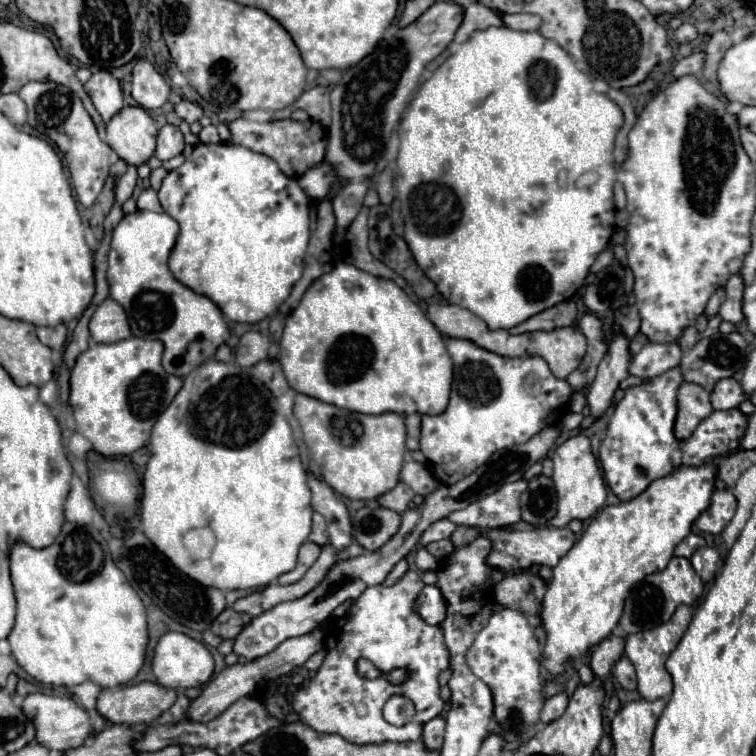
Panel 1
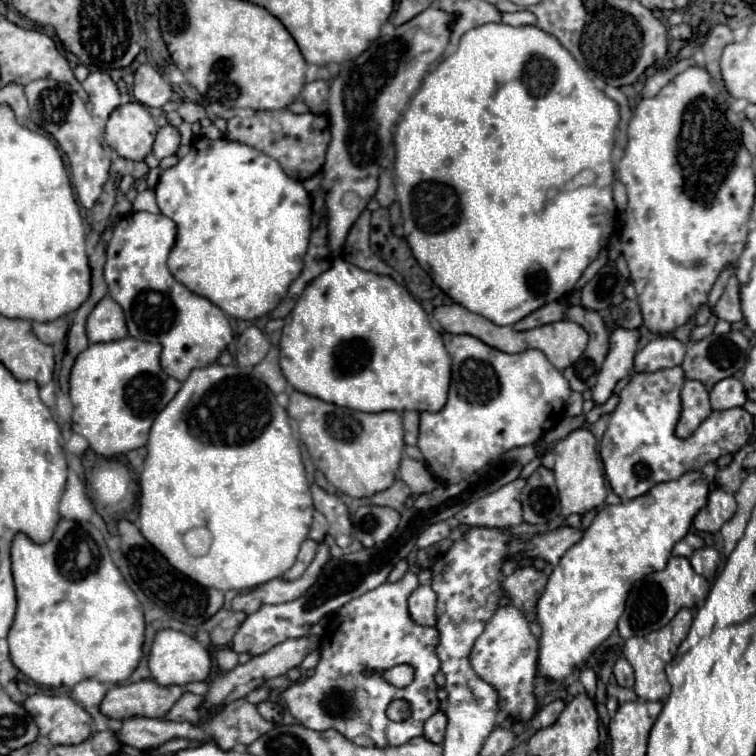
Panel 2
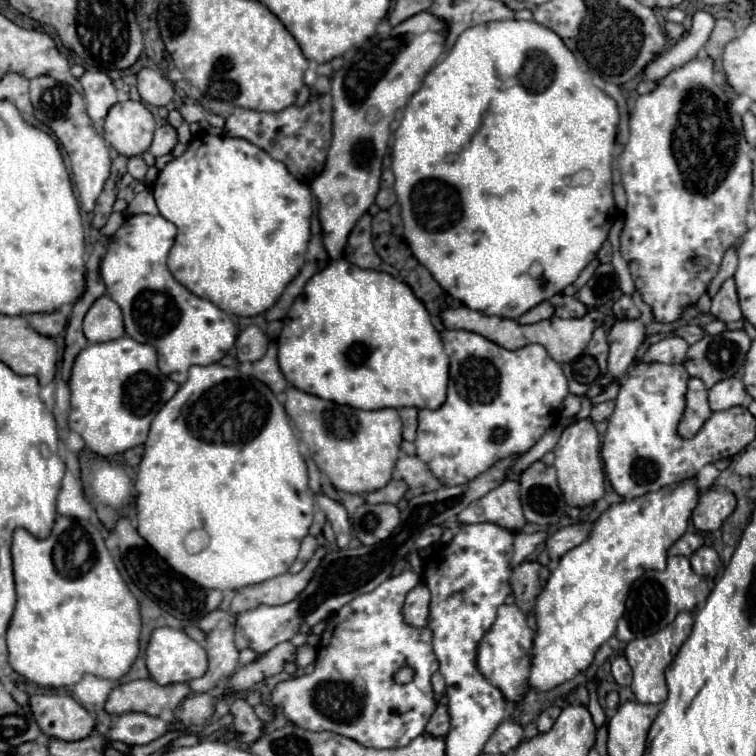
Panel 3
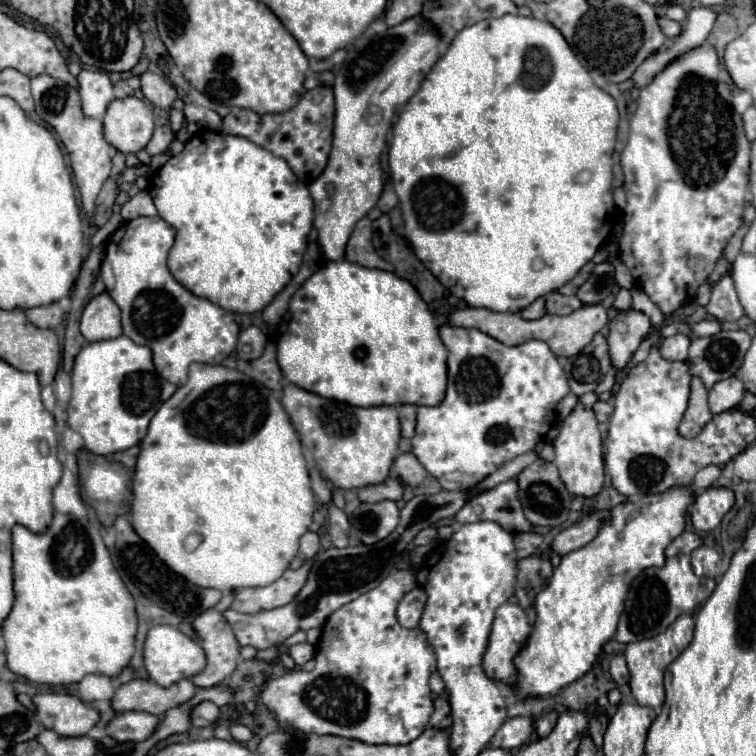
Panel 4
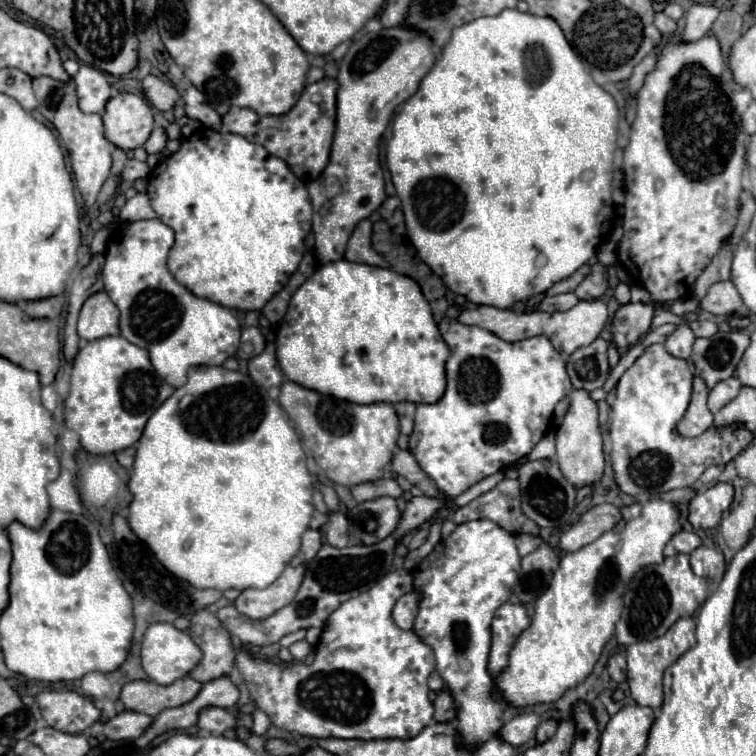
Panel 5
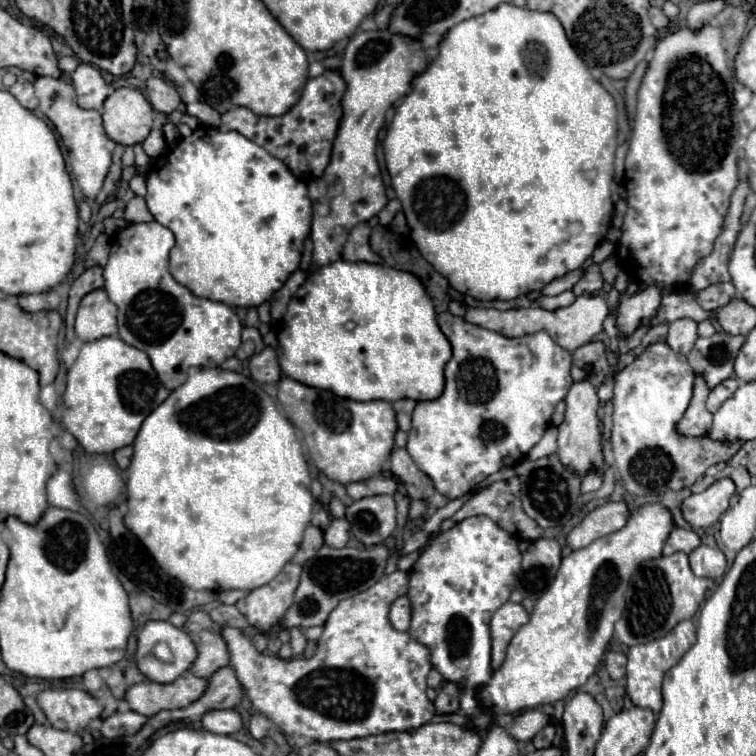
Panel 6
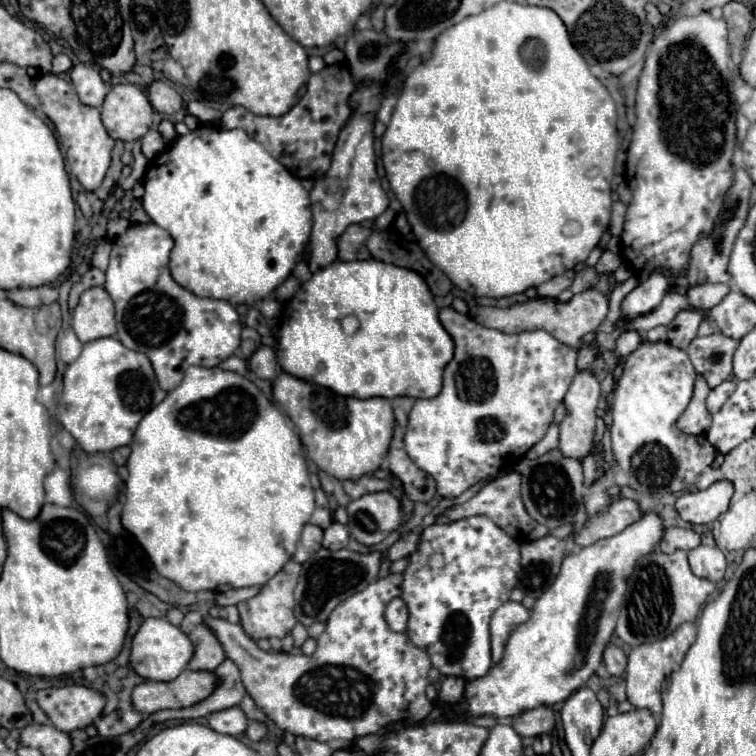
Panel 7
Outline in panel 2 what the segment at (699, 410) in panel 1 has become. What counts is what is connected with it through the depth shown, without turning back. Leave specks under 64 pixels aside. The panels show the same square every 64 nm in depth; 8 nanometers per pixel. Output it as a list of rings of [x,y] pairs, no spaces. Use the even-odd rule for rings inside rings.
[[[696,380],[684,382],[680,398],[682,398],[682,412],[676,426],[676,436],[688,438],[700,426],[700,422],[710,416],[712,408],[708,402],[708,390],[704,388],[704,384]]]

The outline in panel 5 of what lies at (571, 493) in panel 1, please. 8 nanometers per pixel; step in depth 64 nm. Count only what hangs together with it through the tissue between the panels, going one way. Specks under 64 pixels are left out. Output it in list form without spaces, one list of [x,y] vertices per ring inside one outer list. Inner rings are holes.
[[[574,390],[570,394],[570,408],[556,432],[556,462],[574,488],[598,484],[604,472],[604,452],[602,434],[598,426],[598,406],[590,400],[588,392]]]

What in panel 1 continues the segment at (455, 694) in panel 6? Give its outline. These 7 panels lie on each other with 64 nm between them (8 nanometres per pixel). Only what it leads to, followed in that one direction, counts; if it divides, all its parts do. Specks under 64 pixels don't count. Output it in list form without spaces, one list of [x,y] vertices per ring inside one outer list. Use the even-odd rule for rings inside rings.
[[[438,716],[424,724],[424,734],[422,734],[422,744],[426,750],[440,750],[442,740],[444,740],[444,720]]]

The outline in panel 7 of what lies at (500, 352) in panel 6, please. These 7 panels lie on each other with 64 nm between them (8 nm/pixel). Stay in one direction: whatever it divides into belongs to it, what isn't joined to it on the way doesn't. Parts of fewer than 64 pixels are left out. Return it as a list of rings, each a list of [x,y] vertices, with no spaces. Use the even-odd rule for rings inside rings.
[[[442,308],[440,310],[440,322],[444,326],[444,330],[452,336],[454,340],[454,358],[450,360],[450,364],[444,370],[444,386],[442,392],[436,398],[430,400],[416,400],[410,416],[408,416],[408,426],[406,426],[406,438],[404,438],[404,448],[408,452],[408,456],[412,458],[412,462],[422,468],[426,474],[430,474],[436,480],[436,488],[438,494],[444,498],[458,498],[464,490],[468,490],[470,486],[474,486],[478,480],[484,480],[488,476],[494,476],[496,472],[500,472],[502,468],[516,464],[518,458],[522,458],[548,430],[548,426],[552,424],[554,418],[554,410],[556,406],[564,400],[564,394],[568,390],[568,386],[572,384],[572,378],[576,374],[576,350],[568,348],[564,344],[560,344],[554,336],[550,336],[544,330],[534,330],[534,332],[522,332],[522,334],[504,334],[500,330],[492,330],[492,328],[484,328],[480,324],[476,324],[470,316],[458,314],[452,308]]]

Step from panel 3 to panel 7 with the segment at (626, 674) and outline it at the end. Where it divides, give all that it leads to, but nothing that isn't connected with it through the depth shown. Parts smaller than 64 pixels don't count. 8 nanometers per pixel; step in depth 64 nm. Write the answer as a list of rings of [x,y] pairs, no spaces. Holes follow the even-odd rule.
[[[608,644],[608,648],[604,650],[604,664],[610,676],[622,676],[626,670],[626,654],[618,646]]]

